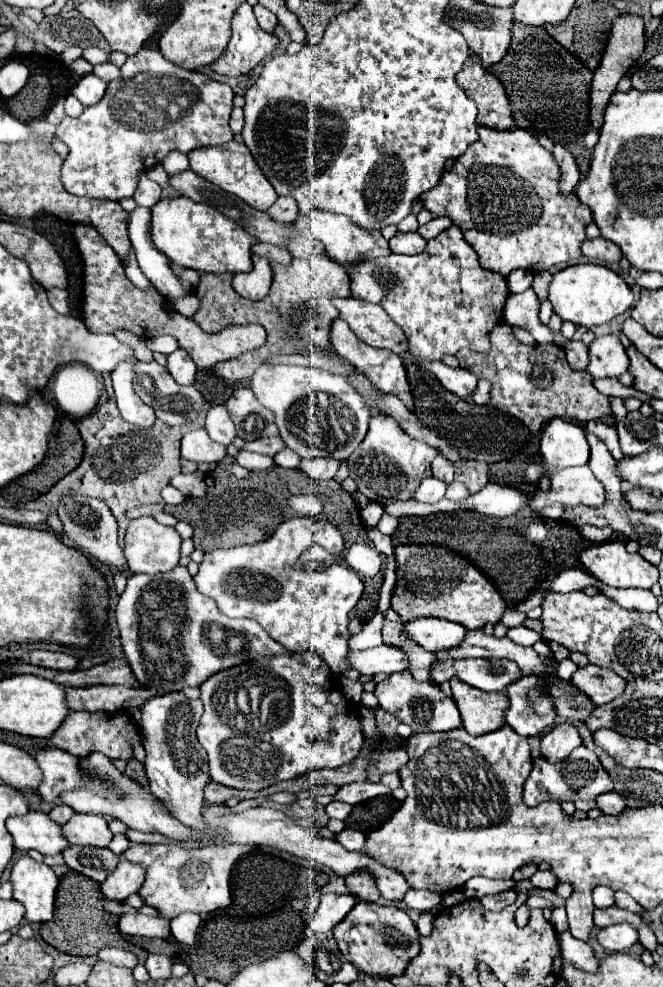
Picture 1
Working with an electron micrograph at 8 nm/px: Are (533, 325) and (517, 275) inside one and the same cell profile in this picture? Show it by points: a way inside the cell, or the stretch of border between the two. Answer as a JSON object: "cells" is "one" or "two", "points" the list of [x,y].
{"cells":"two","points":[[511,293],[520,293],[532,287]]}

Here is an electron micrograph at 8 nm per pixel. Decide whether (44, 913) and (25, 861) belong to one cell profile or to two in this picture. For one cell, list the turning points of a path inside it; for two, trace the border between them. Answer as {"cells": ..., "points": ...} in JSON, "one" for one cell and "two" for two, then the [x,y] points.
{"cells":"one","points":[[48,907]]}

